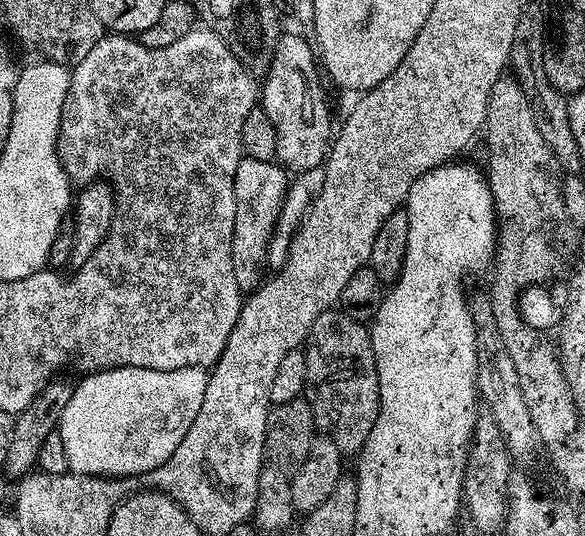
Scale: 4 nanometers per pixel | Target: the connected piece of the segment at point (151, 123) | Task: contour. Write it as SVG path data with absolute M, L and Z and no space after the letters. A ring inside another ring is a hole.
M194 29L187 33L187 37L179 37L175 45L162 47L148 47L128 35L105 33L93 46L91 53L87 53L87 57L76 60L69 77L67 101L63 101L63 113L59 121L59 161L74 184L84 185L104 177L113 189L117 208L113 213L111 229L95 253L91 253L85 264L72 272L74 275L64 275L60 270L53 269L55 290L47 291L47 294L55 296L55 305L53 311L49 311L49 319L45 319L45 324L57 331L57 335L53 335L53 343L49 343L49 359L55 360L58 369L64 368L72 355L77 355L77 363L85 373L107 367L142 367L156 371L184 367L209 369L217 363L227 345L227 337L231 337L231 329L235 327L243 302L243 292L235 281L235 269L231 265L231 237L235 229L235 169L239 169L239 161L243 158L243 121L247 121L247 113L251 113L251 109L259 103L259 87L253 84L252 78L254 76L234 57L233 50L214 31L208 29Z

